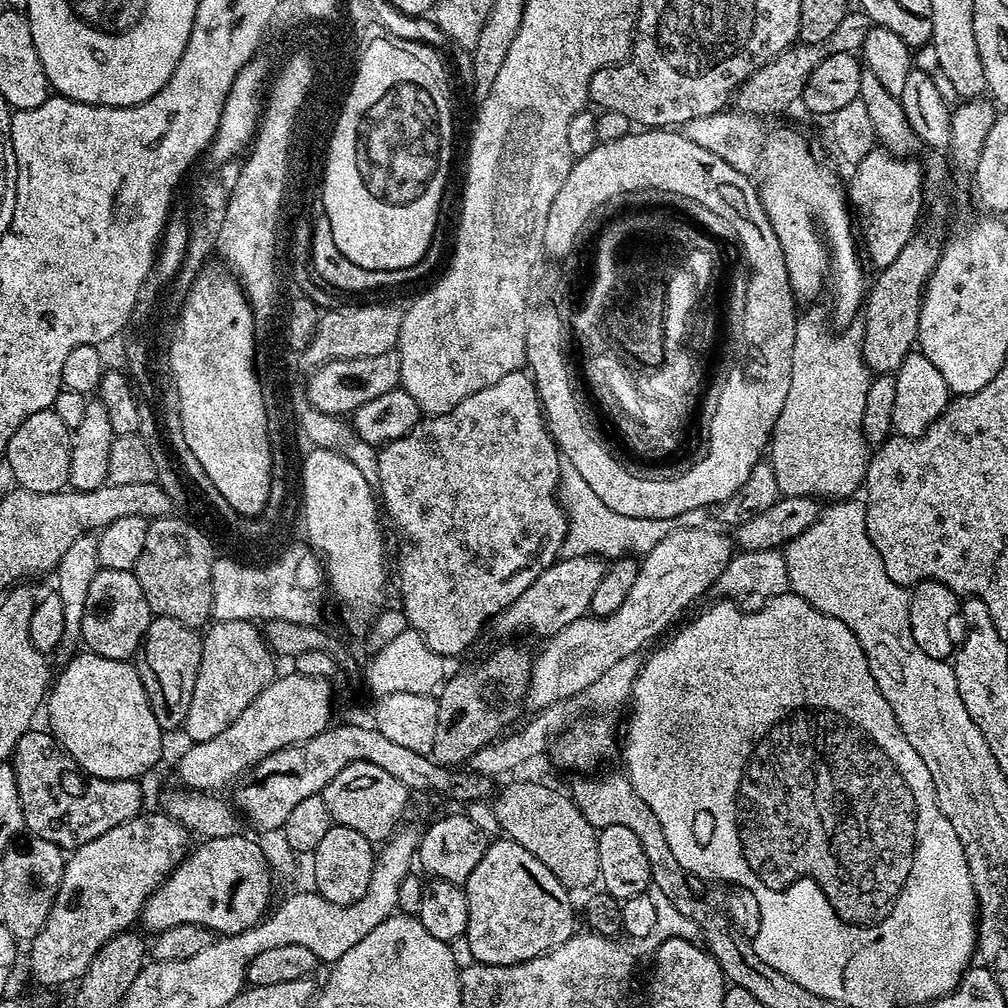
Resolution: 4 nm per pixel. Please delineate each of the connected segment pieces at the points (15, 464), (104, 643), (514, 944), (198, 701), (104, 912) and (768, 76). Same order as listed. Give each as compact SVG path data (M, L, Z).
M51 408L38 410L38 414L30 414L30 418L26 418L26 422L22 422L22 426L18 426L9 438L6 453L8 468L21 488L38 494L62 492L69 487L71 449L72 434L66 422L62 422Z
M101 568L94 574L94 582L90 582L90 590L86 593L80 639L87 651L94 652L97 656L128 662L140 651L140 644L144 641L153 615L146 602L146 594L142 594L142 586L138 586L135 571Z
M493 839L462 887L470 906L466 941L475 963L506 966L526 962L577 935L578 912L572 909L569 889L518 842Z
M216 620L207 625L202 636L204 645L198 682L194 682L194 698L190 698L190 710L182 729L189 741L206 742L222 734L222 730L276 679L277 657L268 646L265 633L256 627L250 620Z
M157 810L147 816L141 814L133 820L122 822L122 826L114 826L114 830L106 830L102 838L94 838L94 842L86 842L86 846L71 849L64 862L64 873L60 889L56 895L54 906L42 926L42 930L30 941L32 948L28 952L28 968L40 986L57 986L79 981L84 971L90 966L94 954L102 950L102 946L110 938L120 932L129 931L132 924L141 919L144 903L154 895L167 876L171 876L181 860L190 851L190 833L178 822L171 820L163 811Z
M850 10L847 16L842 18L842 25L838 26L837 30L834 30L834 33L830 34L823 43L797 42L793 44L792 47L755 71L751 78L743 81L734 97L735 109L761 118L788 109L795 101L797 103L803 97L805 84L810 74L826 57L838 53L857 53L863 47L866 35L873 26L872 20L864 11Z

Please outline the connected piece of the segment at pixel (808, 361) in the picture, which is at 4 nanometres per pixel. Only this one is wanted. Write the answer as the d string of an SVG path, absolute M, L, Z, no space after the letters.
M808 306L808 308L799 313L796 318L796 333L794 334L794 358L792 359L792 369L790 370L790 391L786 394L786 402L782 402L782 414L778 414L778 422L774 426L774 430L772 431L772 438L770 441L770 453L772 452L772 456L770 456L770 463L772 468L774 469L774 475L778 480L778 486L780 487L781 493L785 496L811 496L813 498L825 498L824 496L836 496L832 498L852 498L857 495L861 491L862 481L864 478L864 470L870 459L869 449L866 447L866 443L864 440L863 432L862 432L862 412L865 409L865 401L866 401L866 392L868 390L868 385L870 381L870 373L868 371L868 367L864 365L864 349L862 347L864 342L864 334L863 331L859 327L854 328L855 326L845 327L842 332L838 333L835 336L834 333L831 332L830 329L827 328L827 320L824 318L824 312L820 308L812 308L816 306Z

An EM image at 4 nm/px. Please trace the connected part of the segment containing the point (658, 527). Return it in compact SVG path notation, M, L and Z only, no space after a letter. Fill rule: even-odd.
M567 462L560 466L558 499L568 513L568 529L562 547L564 556L618 558L626 553L643 554L654 550L654 546L658 546L658 542L662 542L662 538L666 538L674 528L702 528L710 520L707 508L686 510L686 514L678 514L674 518L626 518L626 514L610 510L610 506L606 506L590 486L586 486L578 470Z

